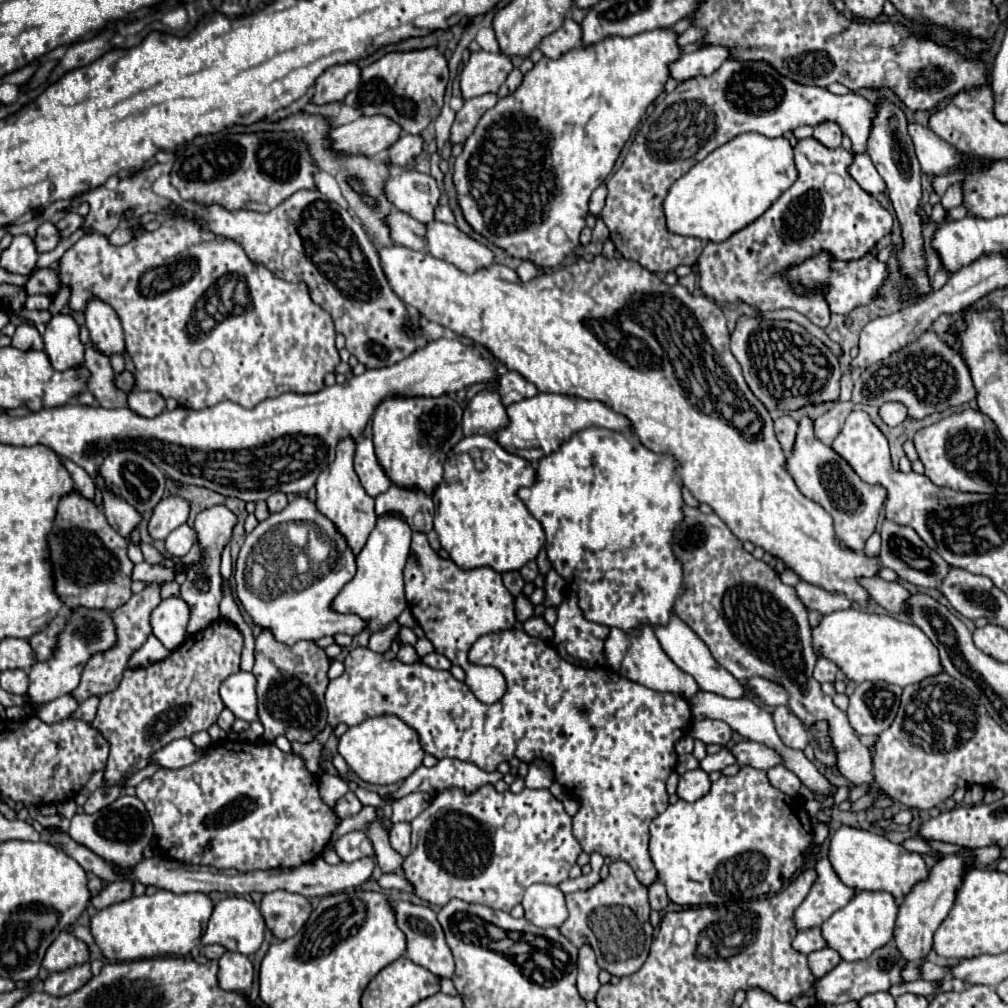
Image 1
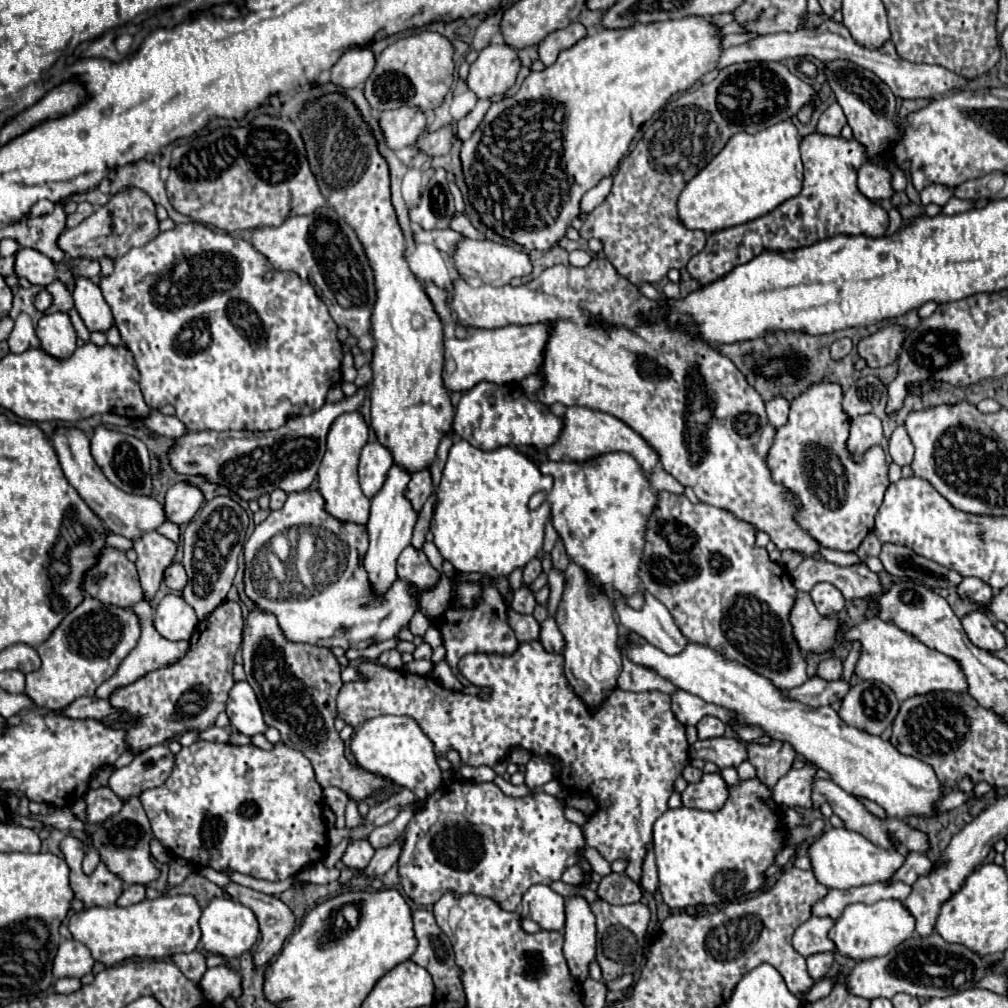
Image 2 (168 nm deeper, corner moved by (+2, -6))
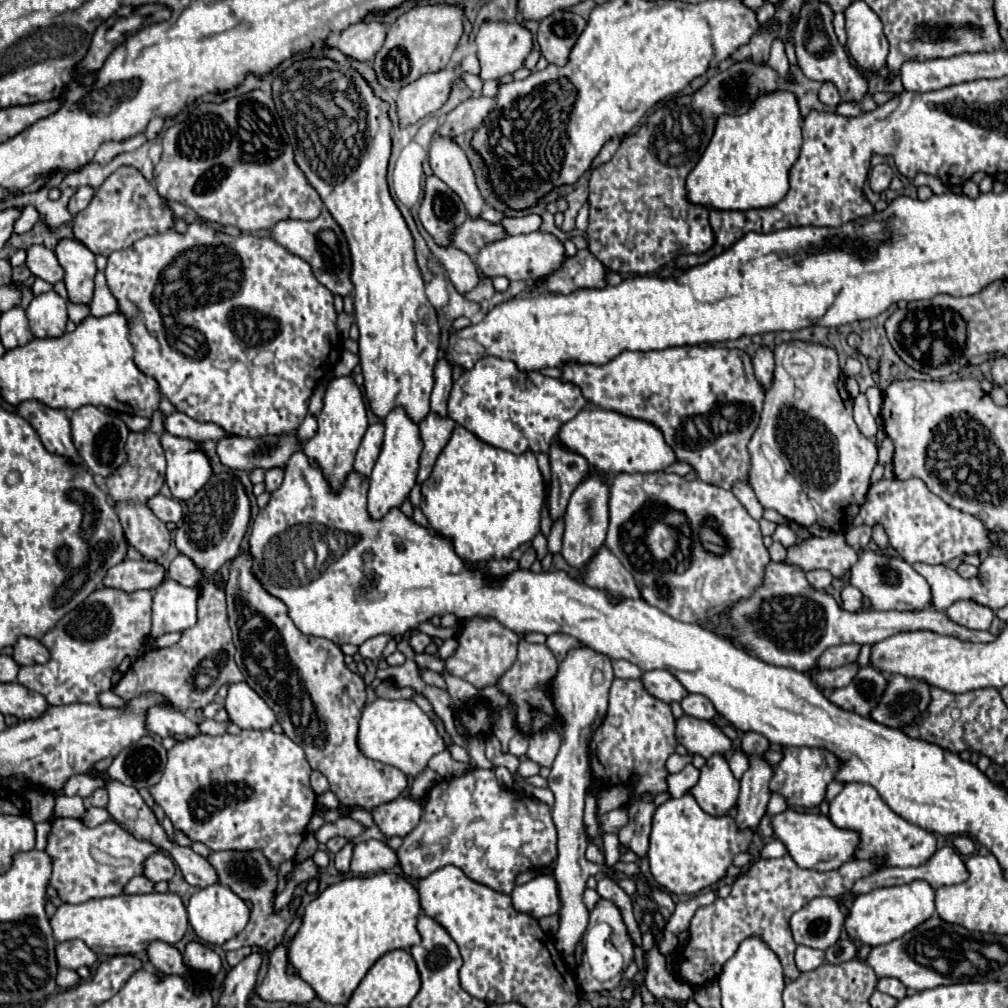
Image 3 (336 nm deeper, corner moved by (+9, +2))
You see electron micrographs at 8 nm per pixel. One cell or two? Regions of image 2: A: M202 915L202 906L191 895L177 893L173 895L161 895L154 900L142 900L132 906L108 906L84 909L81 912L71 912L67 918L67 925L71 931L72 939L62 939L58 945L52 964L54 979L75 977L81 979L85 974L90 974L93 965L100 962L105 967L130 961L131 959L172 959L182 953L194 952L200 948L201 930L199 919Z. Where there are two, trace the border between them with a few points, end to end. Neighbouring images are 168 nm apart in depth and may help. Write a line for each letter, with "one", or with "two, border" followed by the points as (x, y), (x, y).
A: two, border (72, 939), (82, 943), (96, 961)

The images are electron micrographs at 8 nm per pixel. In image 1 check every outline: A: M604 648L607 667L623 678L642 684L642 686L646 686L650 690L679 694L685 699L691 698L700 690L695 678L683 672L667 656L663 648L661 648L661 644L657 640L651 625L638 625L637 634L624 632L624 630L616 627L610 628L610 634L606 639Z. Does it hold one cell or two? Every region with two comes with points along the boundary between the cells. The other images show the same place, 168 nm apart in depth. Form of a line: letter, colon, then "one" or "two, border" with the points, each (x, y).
A: one

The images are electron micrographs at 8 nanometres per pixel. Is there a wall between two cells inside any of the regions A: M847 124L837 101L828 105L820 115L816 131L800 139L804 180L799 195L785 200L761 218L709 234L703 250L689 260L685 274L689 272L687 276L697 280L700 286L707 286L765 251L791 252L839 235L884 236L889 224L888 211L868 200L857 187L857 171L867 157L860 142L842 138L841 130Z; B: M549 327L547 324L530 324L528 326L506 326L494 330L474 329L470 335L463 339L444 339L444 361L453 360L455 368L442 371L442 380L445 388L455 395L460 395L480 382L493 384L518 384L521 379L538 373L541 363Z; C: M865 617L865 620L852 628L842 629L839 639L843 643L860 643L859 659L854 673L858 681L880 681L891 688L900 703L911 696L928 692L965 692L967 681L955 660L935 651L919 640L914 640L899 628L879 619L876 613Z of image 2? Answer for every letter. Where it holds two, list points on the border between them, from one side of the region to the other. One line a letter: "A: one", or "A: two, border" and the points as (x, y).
A: two, border (816, 130), (818, 133), (825, 135), (841, 136)
B: one
C: one

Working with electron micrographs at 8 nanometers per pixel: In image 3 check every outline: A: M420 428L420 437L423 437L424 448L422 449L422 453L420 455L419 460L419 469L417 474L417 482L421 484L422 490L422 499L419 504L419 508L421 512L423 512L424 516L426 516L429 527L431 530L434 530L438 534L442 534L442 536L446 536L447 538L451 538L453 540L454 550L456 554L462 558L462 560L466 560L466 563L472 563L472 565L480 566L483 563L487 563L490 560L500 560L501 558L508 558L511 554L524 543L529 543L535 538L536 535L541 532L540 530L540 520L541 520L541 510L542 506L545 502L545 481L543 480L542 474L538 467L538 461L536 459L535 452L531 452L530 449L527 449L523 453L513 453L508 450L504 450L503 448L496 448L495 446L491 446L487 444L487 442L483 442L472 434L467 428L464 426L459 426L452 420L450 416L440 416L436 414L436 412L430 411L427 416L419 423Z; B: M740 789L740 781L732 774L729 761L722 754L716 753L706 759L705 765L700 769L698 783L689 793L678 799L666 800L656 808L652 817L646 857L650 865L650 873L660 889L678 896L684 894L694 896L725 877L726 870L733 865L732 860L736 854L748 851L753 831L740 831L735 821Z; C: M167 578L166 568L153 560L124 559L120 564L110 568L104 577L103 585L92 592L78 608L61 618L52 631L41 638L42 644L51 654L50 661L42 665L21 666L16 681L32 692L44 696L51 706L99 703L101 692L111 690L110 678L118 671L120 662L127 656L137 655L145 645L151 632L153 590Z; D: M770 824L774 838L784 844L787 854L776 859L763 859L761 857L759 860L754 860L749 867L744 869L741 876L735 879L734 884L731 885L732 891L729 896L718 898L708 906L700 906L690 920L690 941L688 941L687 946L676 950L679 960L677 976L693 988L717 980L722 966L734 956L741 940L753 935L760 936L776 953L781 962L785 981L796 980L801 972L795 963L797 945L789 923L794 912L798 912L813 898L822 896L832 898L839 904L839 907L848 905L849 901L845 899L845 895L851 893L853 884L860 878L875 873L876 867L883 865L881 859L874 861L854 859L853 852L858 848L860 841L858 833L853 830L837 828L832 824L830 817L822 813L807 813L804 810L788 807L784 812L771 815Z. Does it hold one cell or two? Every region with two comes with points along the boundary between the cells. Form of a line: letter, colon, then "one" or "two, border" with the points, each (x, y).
A: two, border (456, 424), (433, 463), (431, 472), (420, 483)
B: two, border (689, 792), (695, 801), (711, 815), (719, 817), (733, 809), (735, 810)
C: two, border (102, 586), (117, 587), (125, 591), (142, 588), (152, 590)
D: two, border (787, 852), (799, 867), (817, 869), (819, 871), (838, 867), (844, 861), (853, 859)

